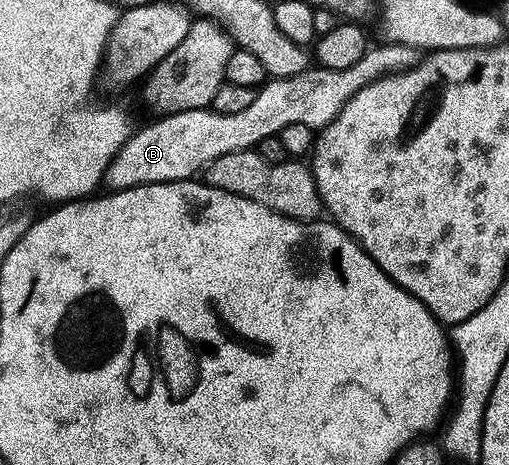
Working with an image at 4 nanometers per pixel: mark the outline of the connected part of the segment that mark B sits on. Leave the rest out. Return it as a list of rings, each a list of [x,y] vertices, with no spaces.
[[[398,42],[380,45],[370,45],[359,64],[351,64],[351,68],[308,68],[290,78],[266,81],[257,90],[251,108],[243,108],[243,112],[235,112],[235,116],[223,116],[212,108],[206,108],[180,110],[178,114],[158,117],[158,122],[130,133],[128,141],[121,146],[105,170],[104,185],[114,191],[156,182],[183,182],[200,175],[205,167],[219,160],[219,156],[254,149],[264,137],[280,135],[281,130],[289,124],[307,124],[314,132],[324,130],[331,120],[335,120],[335,116],[339,116],[355,92],[377,78],[410,70],[419,61],[416,46],[404,46]]]

